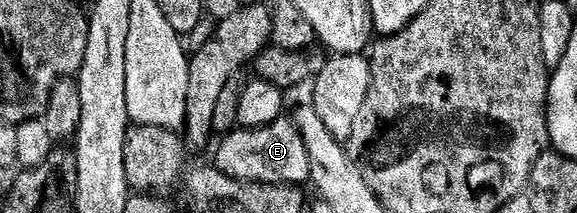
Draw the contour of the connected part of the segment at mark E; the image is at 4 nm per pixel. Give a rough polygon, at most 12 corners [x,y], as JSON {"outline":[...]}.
{"outline":[[281,116],[219,139],[214,165],[243,182],[304,184],[310,156]]}

